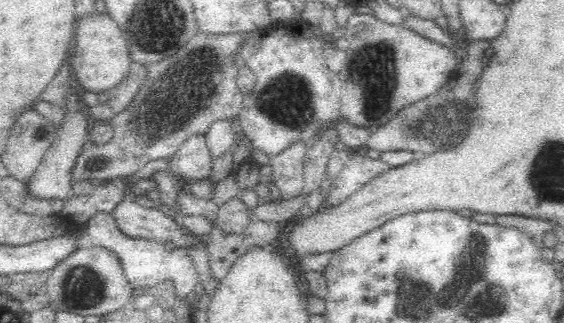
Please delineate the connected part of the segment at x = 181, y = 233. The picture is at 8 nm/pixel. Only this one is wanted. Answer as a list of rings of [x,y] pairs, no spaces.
[[[133,193],[121,195],[122,201],[117,205],[117,208],[112,212],[119,229],[123,231],[123,234],[130,236],[131,238],[143,239],[143,241],[153,241],[160,245],[173,244],[175,249],[181,249],[189,252],[191,249],[205,249],[208,250],[208,246],[211,242],[211,234],[195,234],[189,231],[185,226],[181,224],[180,219],[175,220],[169,218],[157,207],[143,207],[133,201]]]

